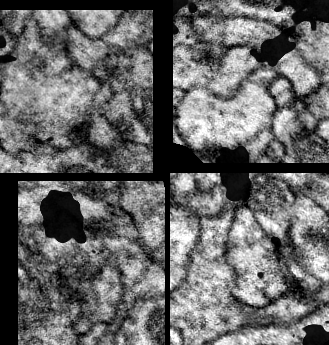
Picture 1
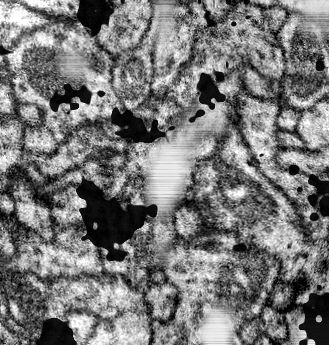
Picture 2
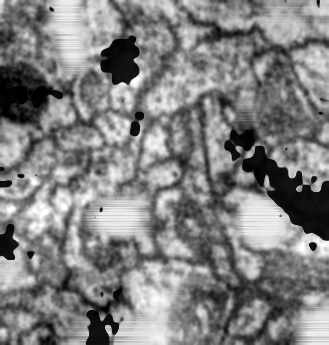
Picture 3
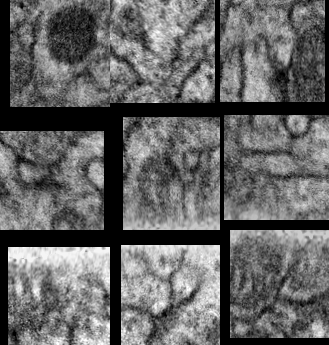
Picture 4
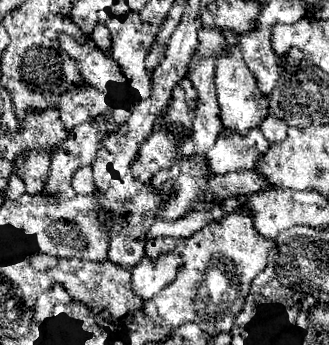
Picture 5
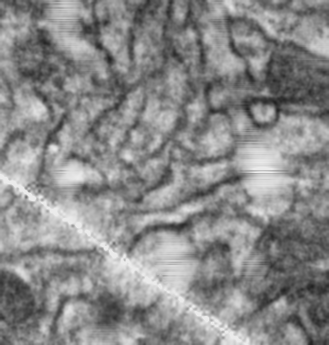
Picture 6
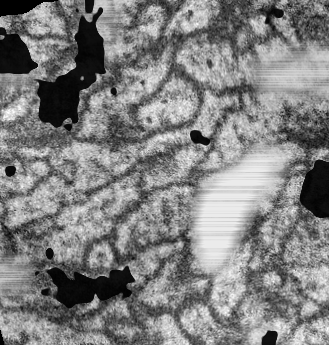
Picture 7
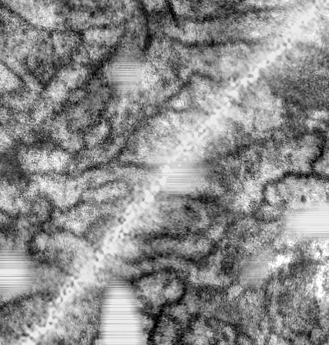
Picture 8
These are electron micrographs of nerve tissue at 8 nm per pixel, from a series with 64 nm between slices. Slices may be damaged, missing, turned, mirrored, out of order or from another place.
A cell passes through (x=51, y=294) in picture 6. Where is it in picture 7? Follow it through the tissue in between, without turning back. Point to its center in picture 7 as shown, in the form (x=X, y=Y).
(x=273, y=48)

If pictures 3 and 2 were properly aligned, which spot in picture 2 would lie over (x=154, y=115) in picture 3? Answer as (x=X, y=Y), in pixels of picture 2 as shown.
(x=188, y=87)

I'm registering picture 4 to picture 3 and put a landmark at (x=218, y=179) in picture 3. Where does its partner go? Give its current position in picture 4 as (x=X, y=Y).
(x=260, y=139)

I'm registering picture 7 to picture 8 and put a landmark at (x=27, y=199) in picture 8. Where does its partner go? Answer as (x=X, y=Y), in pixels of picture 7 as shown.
(x=273, y=113)

